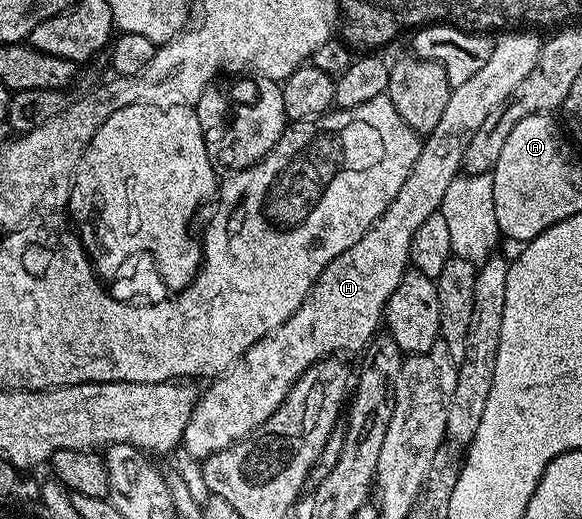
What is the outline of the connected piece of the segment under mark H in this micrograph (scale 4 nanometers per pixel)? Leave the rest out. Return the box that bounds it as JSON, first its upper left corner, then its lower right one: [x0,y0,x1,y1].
[181,29,543,461]

